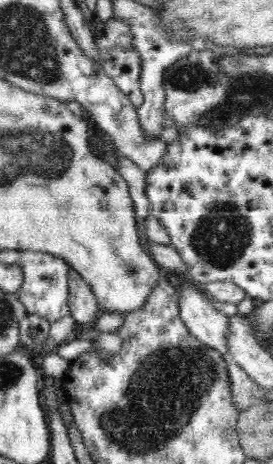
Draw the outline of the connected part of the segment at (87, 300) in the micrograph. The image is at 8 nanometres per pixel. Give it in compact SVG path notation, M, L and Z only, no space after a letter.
M72 268L69 273L69 313L74 318L79 328L86 325L93 325L94 321L102 314L98 308L96 295L92 289L82 280L79 273Z

